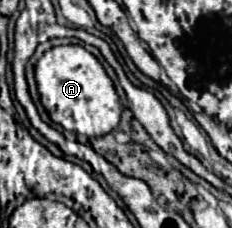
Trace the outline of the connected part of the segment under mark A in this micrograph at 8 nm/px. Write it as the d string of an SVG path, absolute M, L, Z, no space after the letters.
M55 46L49 48L35 64L35 80L41 96L41 104L49 118L79 136L105 136L119 126L121 102L111 78L101 62L83 46Z

